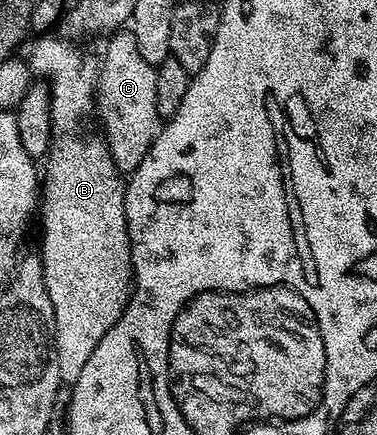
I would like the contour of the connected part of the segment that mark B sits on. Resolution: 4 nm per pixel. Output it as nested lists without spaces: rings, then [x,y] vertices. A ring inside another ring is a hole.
[[[38,36],[34,42],[34,47],[28,55],[28,63],[30,71],[39,79],[48,80],[51,94],[51,118],[53,134],[53,142],[50,146],[49,155],[45,159],[44,165],[44,181],[40,186],[40,218],[42,214],[42,247],[40,253],[42,255],[42,267],[44,268],[44,284],[48,288],[48,300],[52,300],[52,312],[54,313],[54,347],[56,348],[56,364],[60,364],[60,376],[63,383],[73,384],[80,376],[81,369],[84,364],[88,364],[88,356],[92,356],[92,352],[96,348],[96,344],[100,344],[100,340],[104,340],[104,336],[108,332],[108,328],[112,328],[112,324],[116,324],[116,320],[120,320],[120,316],[124,312],[126,303],[130,301],[132,293],[132,279],[134,269],[132,268],[132,260],[130,259],[130,233],[128,232],[128,224],[126,223],[126,182],[122,171],[116,168],[116,164],[112,160],[110,150],[106,147],[106,140],[102,137],[97,129],[90,127],[90,118],[96,114],[96,95],[98,93],[98,71],[100,62],[97,57],[93,58],[90,54],[85,54],[81,50],[77,41],[64,38],[61,36]]]

